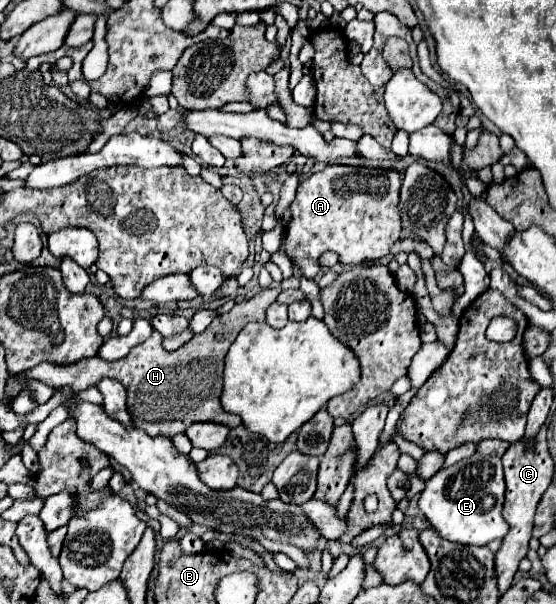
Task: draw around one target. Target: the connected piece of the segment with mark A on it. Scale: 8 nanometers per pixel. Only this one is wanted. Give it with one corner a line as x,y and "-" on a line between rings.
327,165
323,171
313,173
299,183
297,195
291,203
291,221
285,227
285,253
293,263
297,263
303,277
313,279
319,273
319,255
323,251
335,251
339,263
359,265
365,261
381,259
389,253
391,245
401,237
401,217
399,217
399,189
401,175
397,171
383,169
359,169
347,165

